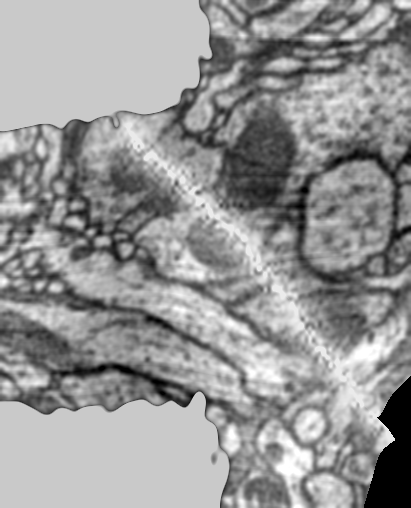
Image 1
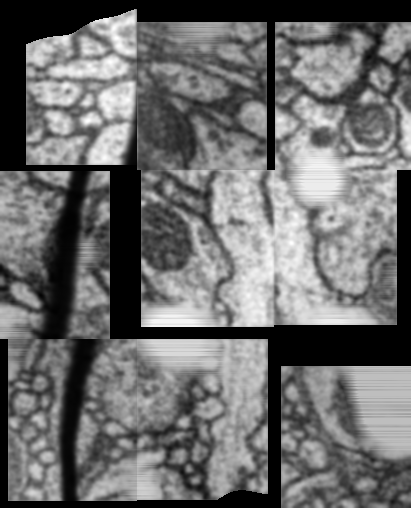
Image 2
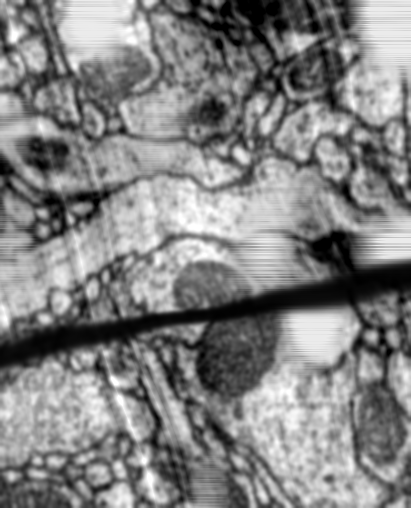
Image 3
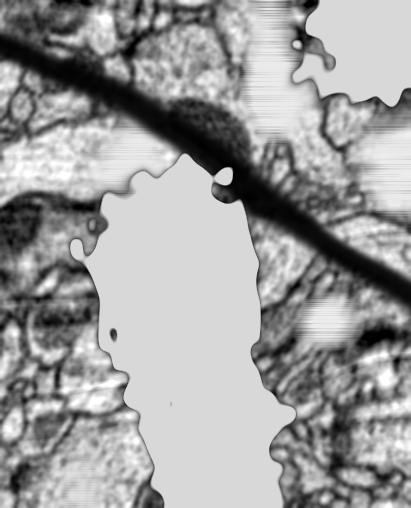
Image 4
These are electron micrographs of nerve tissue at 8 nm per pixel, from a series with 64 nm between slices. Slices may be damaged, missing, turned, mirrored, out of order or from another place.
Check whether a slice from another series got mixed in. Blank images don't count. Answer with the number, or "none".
none

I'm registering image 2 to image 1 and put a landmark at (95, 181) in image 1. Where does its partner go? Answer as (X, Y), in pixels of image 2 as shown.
(174, 393)

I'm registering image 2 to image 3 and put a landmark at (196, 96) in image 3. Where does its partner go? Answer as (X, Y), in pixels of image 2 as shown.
(358, 211)

